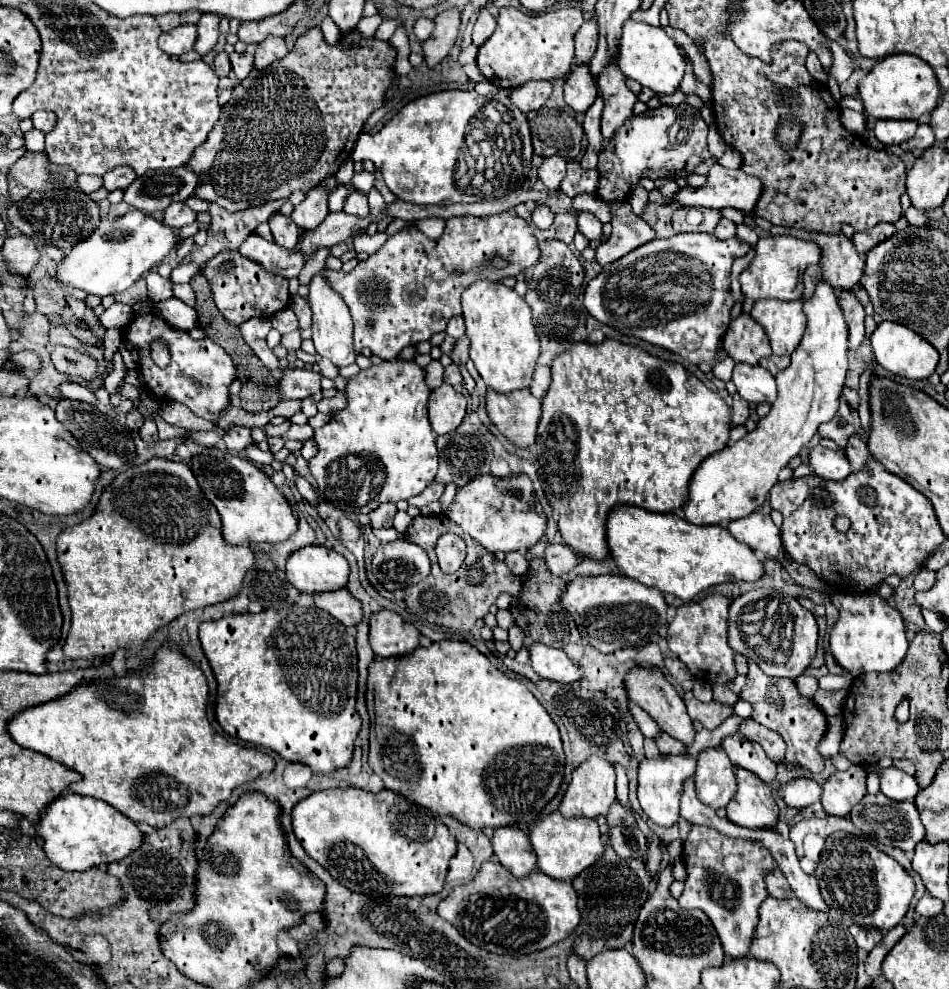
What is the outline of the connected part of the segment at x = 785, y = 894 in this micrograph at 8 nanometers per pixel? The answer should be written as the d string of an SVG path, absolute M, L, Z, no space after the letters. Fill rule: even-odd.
M778 869L766 871L764 883L766 883L766 887L768 887L768 893L770 893L772 897L776 897L776 899L788 899L788 897L794 897L794 893L792 893L790 885L786 883L782 871L778 871Z

